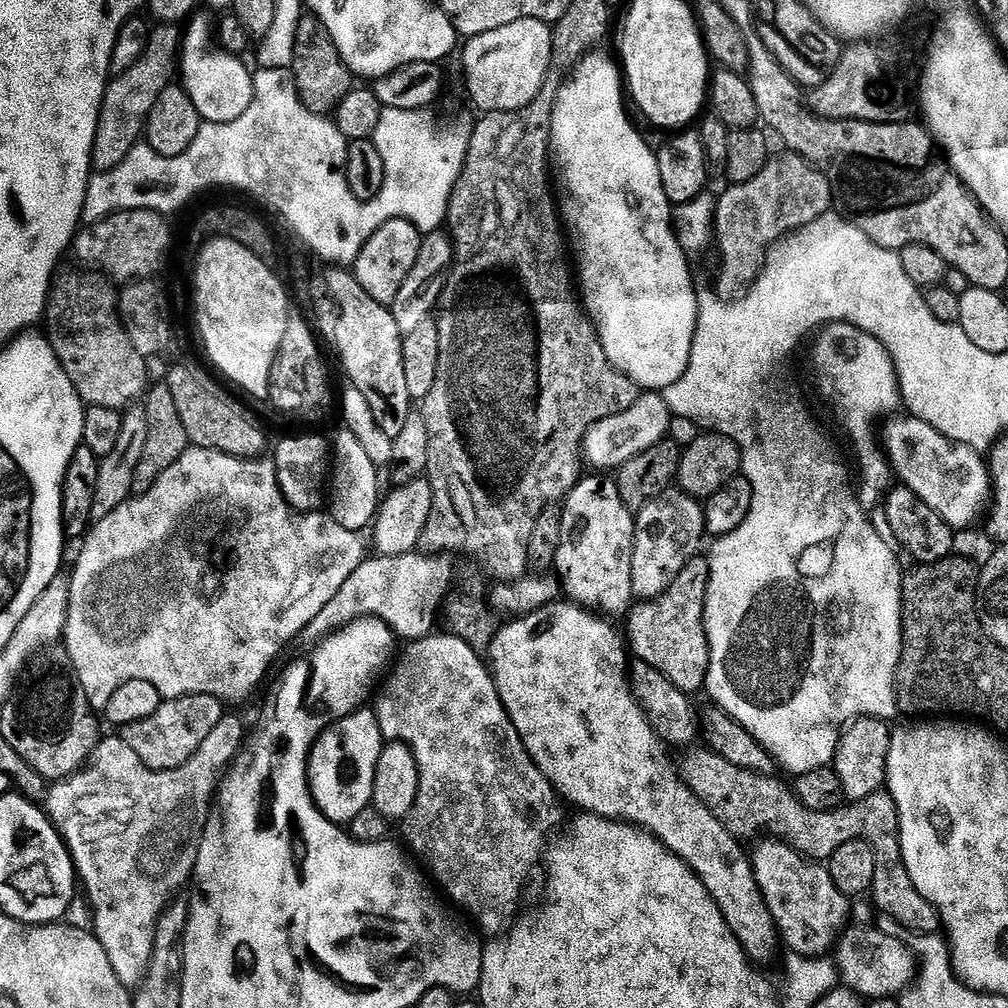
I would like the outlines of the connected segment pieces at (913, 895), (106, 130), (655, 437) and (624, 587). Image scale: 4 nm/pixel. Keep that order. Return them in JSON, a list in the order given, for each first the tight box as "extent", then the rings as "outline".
[{"extent":[678,746,941,934],"outline":[[[701,746],[697,752],[690,751],[694,750],[685,751],[684,761],[678,764],[680,779],[703,802],[705,807],[709,808],[713,815],[724,824],[724,829],[731,832],[733,836],[745,838],[744,836],[752,836],[755,832],[768,831],[764,833],[767,833],[769,837],[790,845],[801,856],[807,856],[809,860],[817,862],[828,862],[835,854],[835,851],[840,846],[846,845],[846,842],[864,840],[872,848],[876,859],[870,898],[876,903],[877,913],[889,916],[908,934],[935,933],[941,927],[940,915],[936,912],[936,908],[930,902],[926,902],[926,898],[922,898],[922,894],[918,894],[914,882],[910,882],[910,874],[906,870],[902,850],[900,849],[898,835],[900,816],[896,813],[894,798],[886,790],[870,794],[865,800],[858,800],[849,803],[847,806],[835,808],[832,812],[819,812],[807,808],[797,798],[793,785],[789,781],[787,784],[786,781],[779,780],[779,775],[765,774],[751,768],[739,768],[734,766],[734,762],[726,762],[726,758],[722,758],[716,752],[704,746]]]},{"extent":[92,23,182,173],"outline":[[[157,23],[148,33],[146,50],[142,50],[142,58],[138,58],[138,62],[134,62],[134,66],[130,66],[130,70],[113,75],[109,79],[100,103],[96,137],[92,143],[92,166],[97,173],[109,172],[114,166],[118,166],[122,162],[122,158],[126,158],[126,154],[130,154],[130,150],[141,143],[140,131],[145,131],[150,110],[154,106],[154,102],[158,102],[158,94],[173,83],[172,72],[174,76],[178,68],[178,51],[181,46],[182,32],[177,25]]]},{"extent":[583,392,674,469],"outline":[[[654,392],[641,393],[634,404],[626,410],[598,421],[584,436],[583,459],[596,468],[619,469],[632,457],[663,443],[674,421],[674,414],[661,395]]]},{"extent":[554,476,636,617],"outline":[[[596,476],[589,480],[588,477],[581,479],[572,489],[571,495],[563,501],[562,511],[562,542],[558,546],[554,572],[557,572],[555,575],[562,585],[563,595],[581,608],[599,610],[605,617],[627,617],[634,604],[631,559],[634,558],[636,518],[633,509],[628,508],[626,502],[622,502],[622,494],[618,494],[615,479],[599,480]]]}]

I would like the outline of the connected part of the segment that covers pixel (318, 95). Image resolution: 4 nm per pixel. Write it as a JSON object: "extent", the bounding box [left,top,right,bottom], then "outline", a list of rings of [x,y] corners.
{"extent":[290,18,354,117],"outline":[[[312,18],[301,19],[297,30],[296,56],[293,58],[290,71],[296,77],[300,100],[306,106],[306,110],[310,110],[315,116],[327,117],[335,113],[354,88],[354,77],[342,62],[334,42]]]}

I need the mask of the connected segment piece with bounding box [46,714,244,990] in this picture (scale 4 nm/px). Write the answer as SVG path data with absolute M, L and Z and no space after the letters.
M225 715L218 726L210 730L206 742L198 746L196 753L186 763L174 770L161 772L147 768L138 754L130 750L127 739L120 737L119 740L112 736L108 740L107 737L96 745L94 759L87 767L53 783L47 789L46 811L72 853L77 873L81 877L97 876L104 887L104 901L97 906L96 914L94 910L94 933L105 948L115 974L129 990L138 989L148 972L155 950L155 934L160 916L173 902L177 895L175 892L187 880L189 883L193 875L197 845L194 840L192 844L192 835L195 832L197 835L202 817L211 813L214 807L218 782L224 780L238 755L236 743L244 736L243 728L244 724L238 717Z

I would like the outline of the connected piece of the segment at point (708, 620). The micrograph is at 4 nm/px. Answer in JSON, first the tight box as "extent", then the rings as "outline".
{"extent":[704,516,902,774],"outline":[[[852,516],[852,520],[746,520],[738,530],[719,537],[710,551],[710,582],[708,583],[708,597],[704,607],[704,625],[708,631],[708,645],[710,646],[710,666],[708,667],[708,683],[706,692],[713,696],[715,707],[724,711],[728,716],[733,716],[748,733],[755,738],[769,754],[774,757],[781,769],[789,768],[792,774],[818,770],[831,765],[836,755],[836,745],[840,743],[840,733],[846,725],[862,716],[878,716],[881,720],[891,721],[892,715],[897,715],[896,706],[896,671],[900,665],[900,647],[902,646],[902,626],[900,625],[900,586],[902,583],[902,567],[892,553],[893,545],[883,540],[876,533],[875,523],[871,519],[860,520],[860,516]]]}

